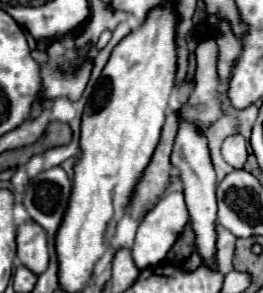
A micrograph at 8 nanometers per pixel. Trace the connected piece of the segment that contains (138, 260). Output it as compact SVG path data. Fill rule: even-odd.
M180 191L166 193L166 197L162 197L148 211L148 215L142 219L142 223L136 231L136 243L134 243L134 249L132 249L132 259L134 259L136 267L146 269L146 267L154 267L158 261L162 261L168 255L168 251L172 249L174 241L178 239L178 235L182 233L186 223L188 223L188 209L186 209L182 193Z

